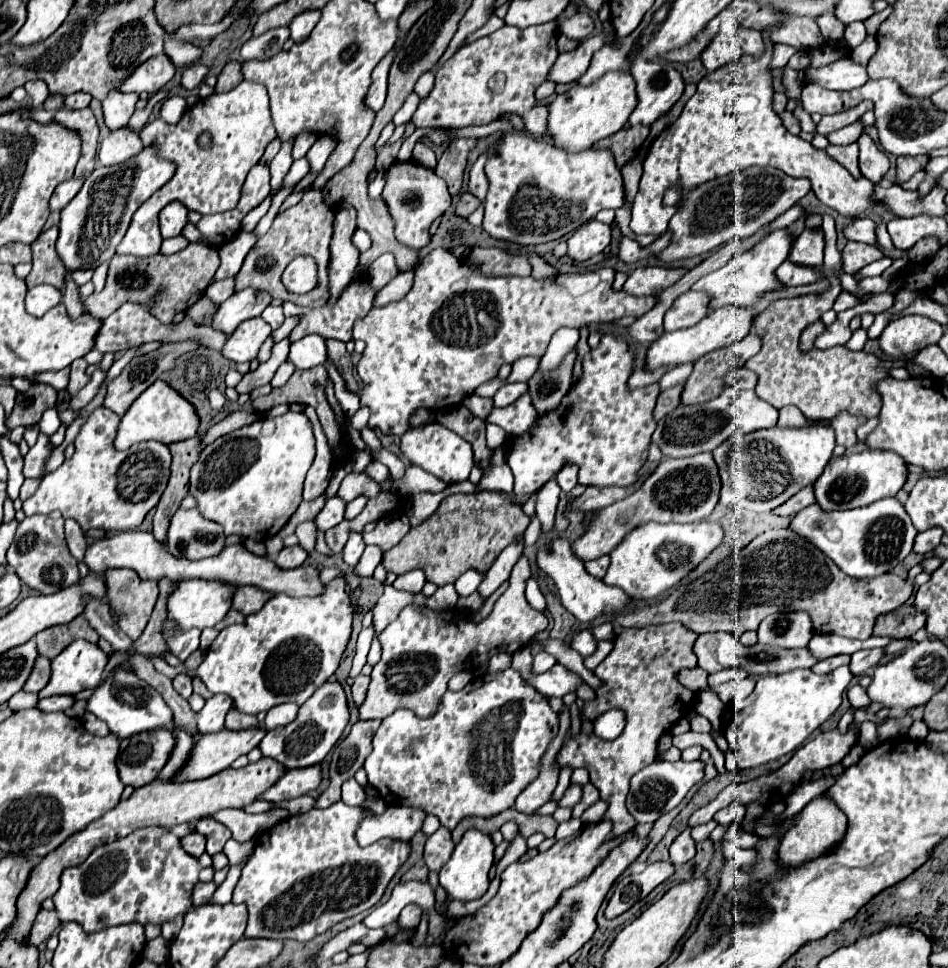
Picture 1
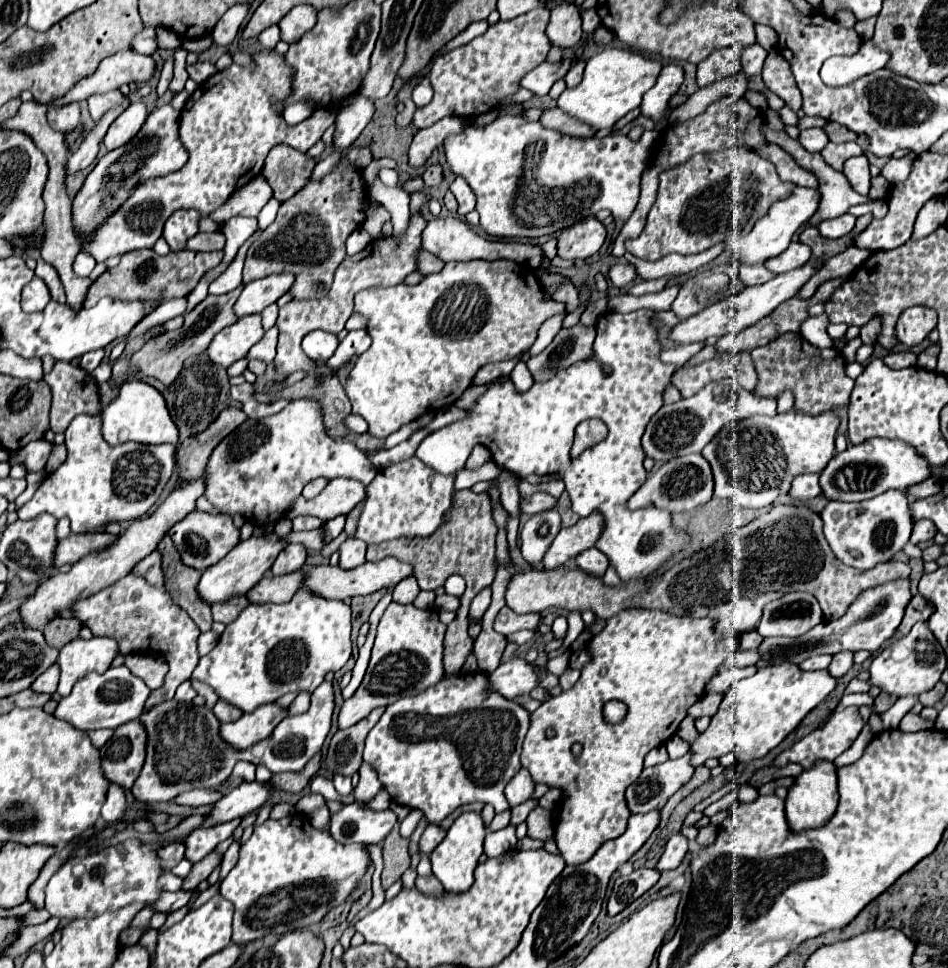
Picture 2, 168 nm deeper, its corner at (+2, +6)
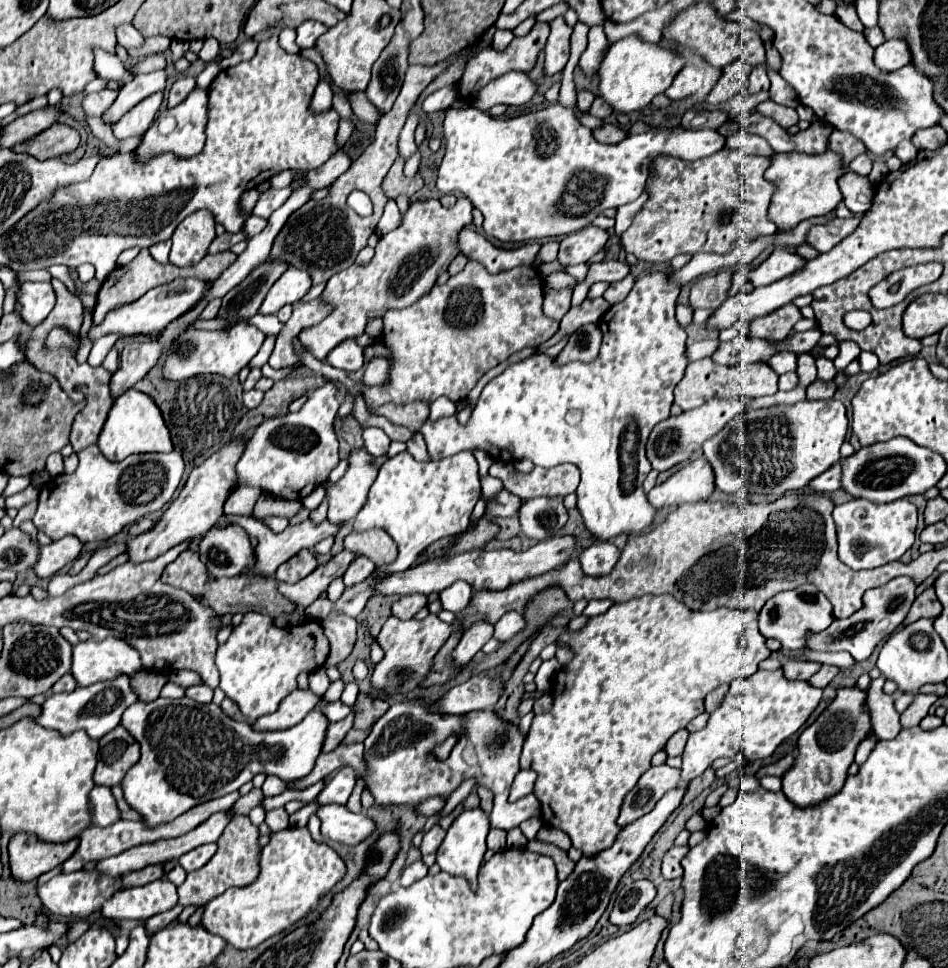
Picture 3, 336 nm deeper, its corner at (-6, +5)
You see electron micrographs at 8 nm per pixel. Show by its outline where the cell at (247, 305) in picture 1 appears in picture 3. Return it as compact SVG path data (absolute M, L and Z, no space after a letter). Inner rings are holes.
M289 266L285 270L285 274L267 292L259 312L261 314L277 314L285 304L299 302L307 294L309 288L311 288L311 276L305 270Z

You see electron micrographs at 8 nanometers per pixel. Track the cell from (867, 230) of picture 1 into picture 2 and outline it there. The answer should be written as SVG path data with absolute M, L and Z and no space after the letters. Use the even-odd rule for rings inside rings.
M845 213L837 219L829 219L829 221L823 221L817 225L819 229L819 235L825 237L825 239L839 239L839 237L845 237L851 233L851 229L855 227L855 217Z

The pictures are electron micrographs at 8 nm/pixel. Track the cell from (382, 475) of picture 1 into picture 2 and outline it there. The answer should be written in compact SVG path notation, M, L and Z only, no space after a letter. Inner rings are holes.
M295 399L277 415L261 421L247 419L215 447L205 469L205 497L219 507L221 513L241 513L253 525L267 527L283 515L309 481L317 477L351 477L367 485L375 473L377 467L363 451L353 443L333 441L325 433L323 407L319 401Z

